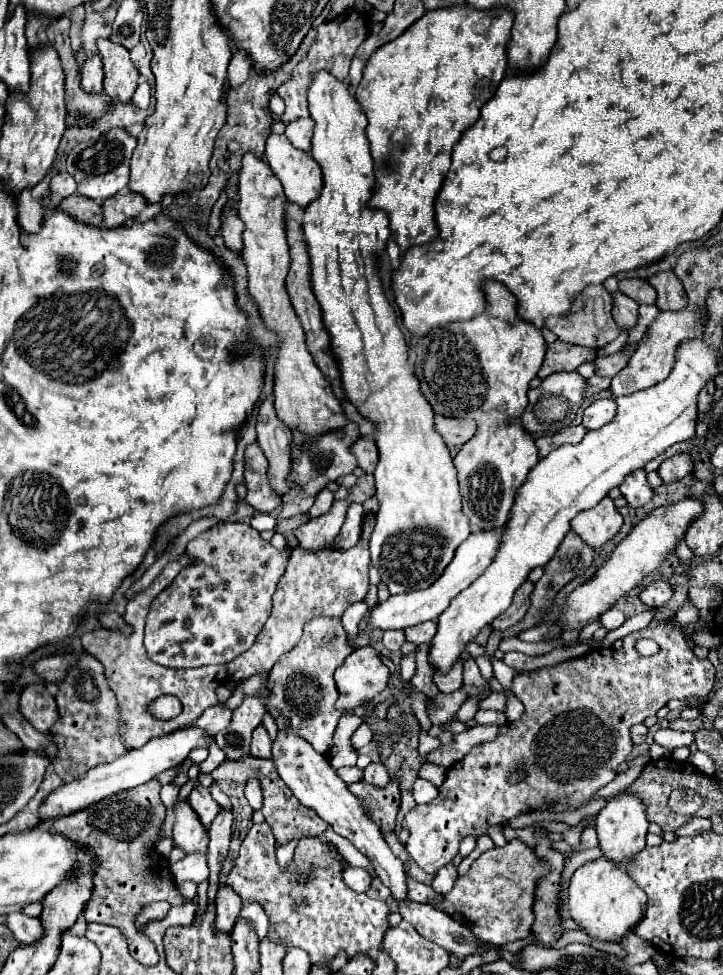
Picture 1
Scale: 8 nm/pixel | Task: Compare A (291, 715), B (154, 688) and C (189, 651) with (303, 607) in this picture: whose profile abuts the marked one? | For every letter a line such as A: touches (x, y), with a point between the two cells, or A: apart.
A: touches (301, 636)
B: touches (226, 672)
C: touches (270, 612)

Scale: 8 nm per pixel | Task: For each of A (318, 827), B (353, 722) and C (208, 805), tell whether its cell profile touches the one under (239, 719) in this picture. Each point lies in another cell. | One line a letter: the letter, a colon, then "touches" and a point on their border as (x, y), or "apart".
A: touches (238, 758)
B: apart
C: apart

